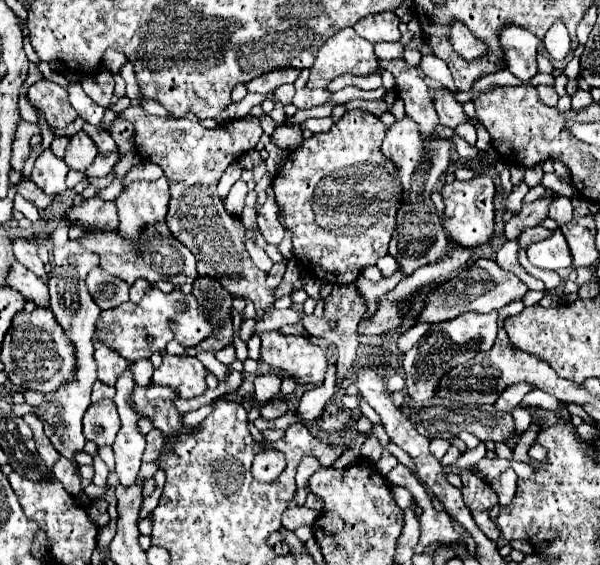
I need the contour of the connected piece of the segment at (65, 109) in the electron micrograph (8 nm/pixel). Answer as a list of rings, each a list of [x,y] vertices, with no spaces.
[[[40,80],[30,86],[26,98],[50,128],[62,130],[78,116],[68,102],[68,92],[60,84]]]

